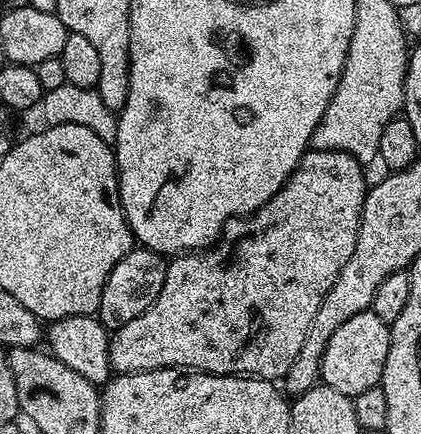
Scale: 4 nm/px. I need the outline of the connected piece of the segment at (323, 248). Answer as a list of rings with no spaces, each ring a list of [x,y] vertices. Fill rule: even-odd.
[[[311,148],[300,159],[296,171],[260,207],[249,217],[235,219],[226,223],[220,240],[213,247],[205,251],[192,253],[179,253],[166,266],[164,275],[164,287],[160,287],[160,295],[144,315],[136,315],[132,323],[124,323],[118,329],[113,330],[110,338],[110,367],[115,374],[143,373],[146,369],[180,369],[183,371],[201,371],[203,373],[216,373],[219,375],[245,375],[248,377],[261,377],[264,381],[277,382],[285,378],[288,367],[296,363],[296,355],[300,355],[300,347],[304,347],[304,339],[308,339],[312,319],[316,319],[316,311],[320,311],[320,303],[324,303],[324,295],[332,291],[332,283],[340,279],[340,271],[344,271],[344,263],[352,259],[352,251],[356,251],[356,235],[360,231],[360,219],[362,208],[368,188],[368,180],[362,174],[363,162],[358,161],[344,151],[335,149]]]

